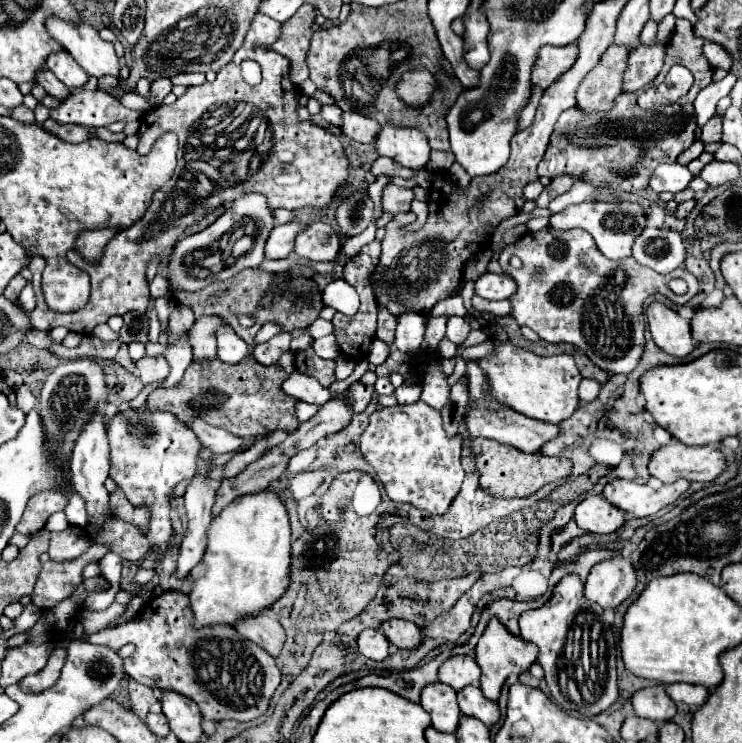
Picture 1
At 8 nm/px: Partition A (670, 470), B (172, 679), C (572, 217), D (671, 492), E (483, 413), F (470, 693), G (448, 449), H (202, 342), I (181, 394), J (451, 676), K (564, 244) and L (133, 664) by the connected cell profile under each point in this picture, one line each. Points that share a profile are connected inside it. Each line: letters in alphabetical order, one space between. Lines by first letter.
A
B L
C
D
E
F
G
H
I
J
K

